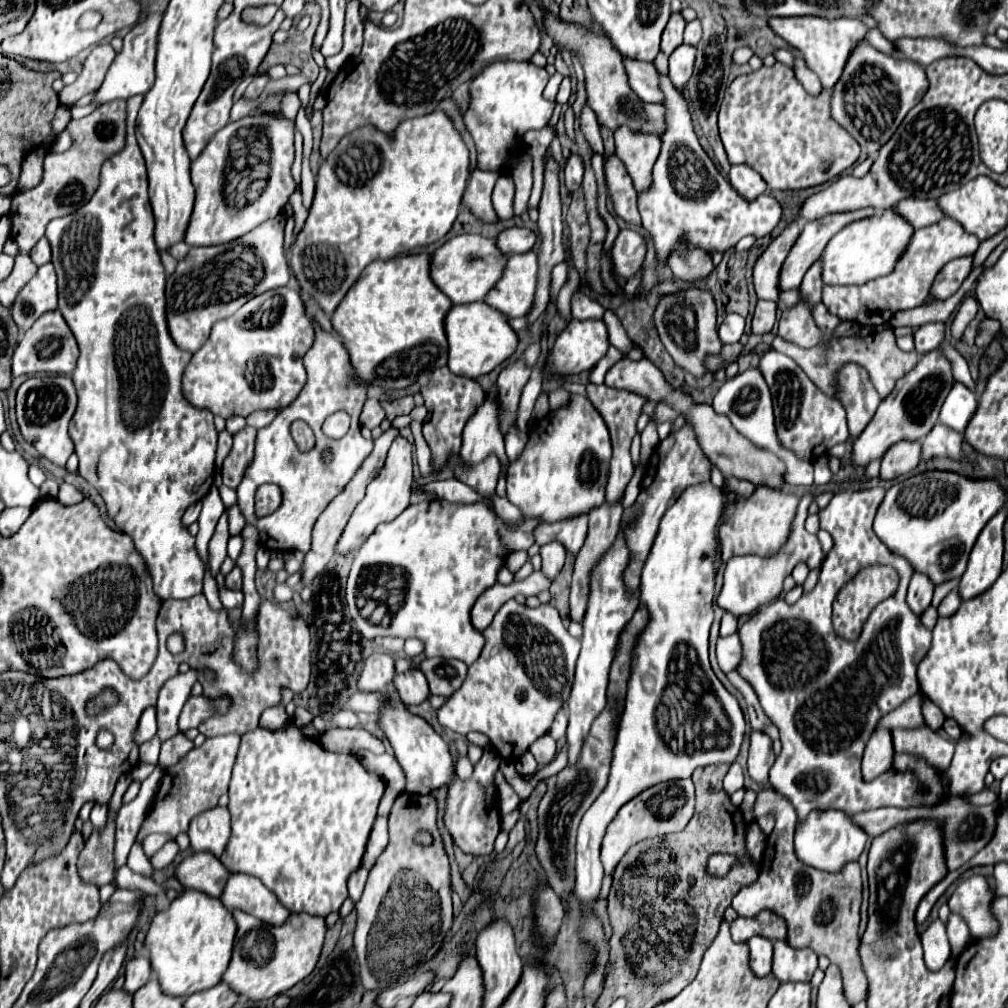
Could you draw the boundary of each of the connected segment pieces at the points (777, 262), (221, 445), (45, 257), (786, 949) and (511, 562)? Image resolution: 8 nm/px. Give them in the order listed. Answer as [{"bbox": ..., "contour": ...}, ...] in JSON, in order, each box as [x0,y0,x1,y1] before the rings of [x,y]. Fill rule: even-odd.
[{"bbox":[752,220,800,300],"contour":[[[794,220],[780,232],[780,236],[772,238],[768,248],[754,262],[752,278],[758,298],[778,300],[778,268],[782,266],[782,260],[786,258],[786,252],[790,252],[790,244],[794,244],[798,234],[800,226]]]},{"bbox":[216,430,232,470],"contour":[[[222,430],[222,432],[218,432],[218,442],[217,442],[217,450],[216,450],[216,469],[220,470],[222,467],[222,460],[226,458],[226,454],[228,454],[228,450],[232,448],[232,436],[226,432],[226,430]]]},{"bbox":[30,238,50,266],"contour":[[[40,238],[38,244],[32,248],[30,256],[32,256],[32,260],[34,260],[36,266],[42,266],[42,264],[50,262],[50,242],[46,238]]]},{"bbox":[772,940,818,982],"contour":[[[786,940],[774,942],[772,972],[780,982],[808,982],[818,968],[818,956],[810,948],[792,948]]]},{"bbox":[506,550,528,572],"contour":[[[518,550],[518,552],[512,552],[512,554],[508,556],[506,564],[508,564],[508,568],[510,568],[512,572],[516,572],[516,570],[520,570],[520,566],[526,562],[526,558],[528,558],[526,550]]]}]

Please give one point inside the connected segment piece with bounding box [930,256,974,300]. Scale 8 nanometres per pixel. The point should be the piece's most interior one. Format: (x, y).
(950, 279)

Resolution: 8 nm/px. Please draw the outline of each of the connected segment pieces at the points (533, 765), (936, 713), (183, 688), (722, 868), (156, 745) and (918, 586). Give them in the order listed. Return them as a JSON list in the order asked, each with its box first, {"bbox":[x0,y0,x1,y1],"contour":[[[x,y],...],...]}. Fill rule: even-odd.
[{"bbox":[515,751,538,778],"contour":[[[529,751],[520,757],[515,763],[517,772],[526,778],[530,778],[535,774],[537,766],[538,763]]]},{"bbox":[918,692,946,730],"contour":[[[918,692],[918,694],[924,698],[924,702],[922,702],[922,716],[926,720],[926,726],[930,730],[938,730],[942,726],[942,722],[946,720],[946,716],[942,714],[942,710],[930,698],[926,698],[922,692]]]},{"bbox":[156,668,198,742],"contour":[[[190,668],[186,674],[178,674],[162,686],[160,696],[158,696],[158,704],[156,704],[156,710],[158,710],[156,736],[160,738],[160,742],[164,742],[180,732],[178,730],[178,716],[180,716],[182,706],[188,700],[192,684],[196,680],[198,680],[198,674],[196,674],[196,670]]]},{"bbox":[708,854,738,876],"contour":[[[712,854],[708,858],[708,874],[710,876],[726,876],[732,866],[738,864],[738,856],[734,854]]]},{"bbox":[140,738,160,764],"contour":[[[152,738],[152,740],[148,740],[148,742],[144,742],[142,746],[140,746],[140,752],[144,752],[144,760],[148,762],[148,764],[158,764],[158,752],[160,752],[160,742],[158,742],[158,738]]]},{"bbox":[908,572,934,616],"contour":[[[914,572],[908,588],[908,606],[912,608],[912,612],[920,616],[924,608],[930,606],[932,594],[934,594],[934,584],[930,582],[930,578],[924,576],[922,572]]]}]

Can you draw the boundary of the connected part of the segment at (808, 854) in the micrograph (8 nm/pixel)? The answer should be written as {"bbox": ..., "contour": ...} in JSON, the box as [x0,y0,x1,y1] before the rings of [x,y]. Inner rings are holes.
{"bbox":[794,810,868,872],"contour":[[[812,810],[804,820],[796,822],[794,832],[794,852],[796,856],[818,870],[836,872],[842,868],[842,864],[850,860],[858,860],[858,856],[864,850],[868,836],[866,832],[852,822],[852,818],[842,810]]]}

